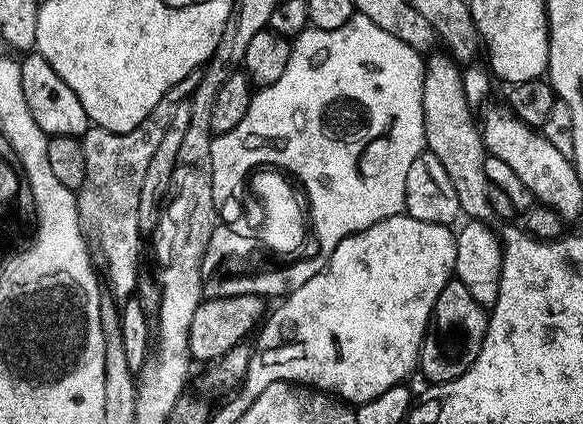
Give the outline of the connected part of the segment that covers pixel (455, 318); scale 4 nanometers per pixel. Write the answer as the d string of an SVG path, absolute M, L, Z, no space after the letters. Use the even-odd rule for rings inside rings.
M452 280L441 288L441 296L437 296L437 304L423 337L423 346L419 349L418 369L421 374L423 370L428 383L457 380L475 363L485 340L488 317L488 311L469 292L464 282Z

